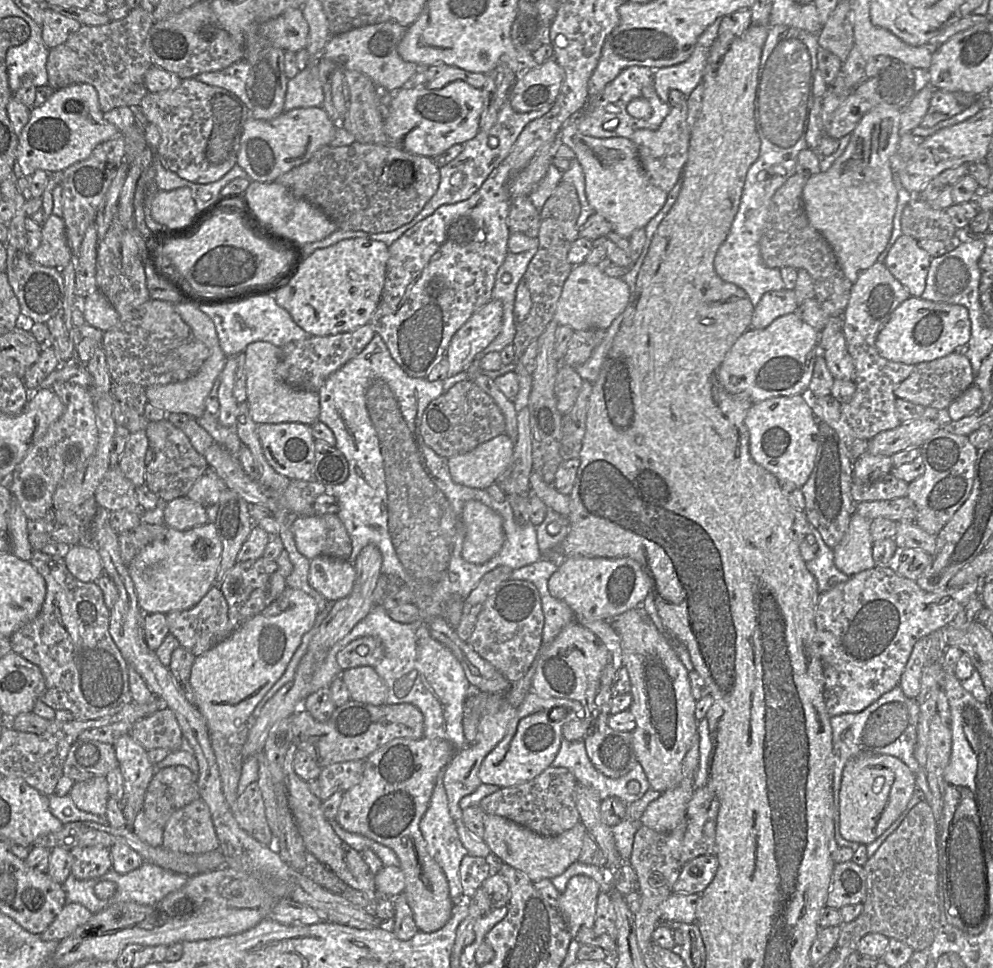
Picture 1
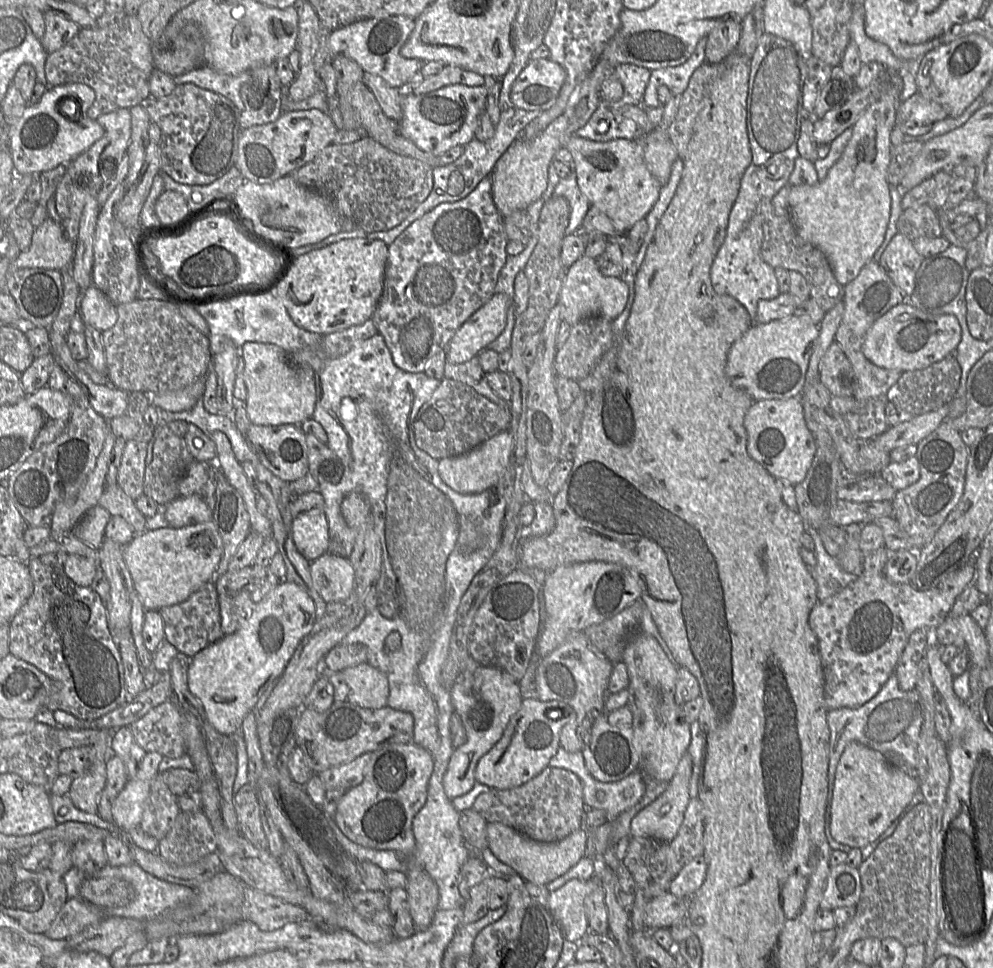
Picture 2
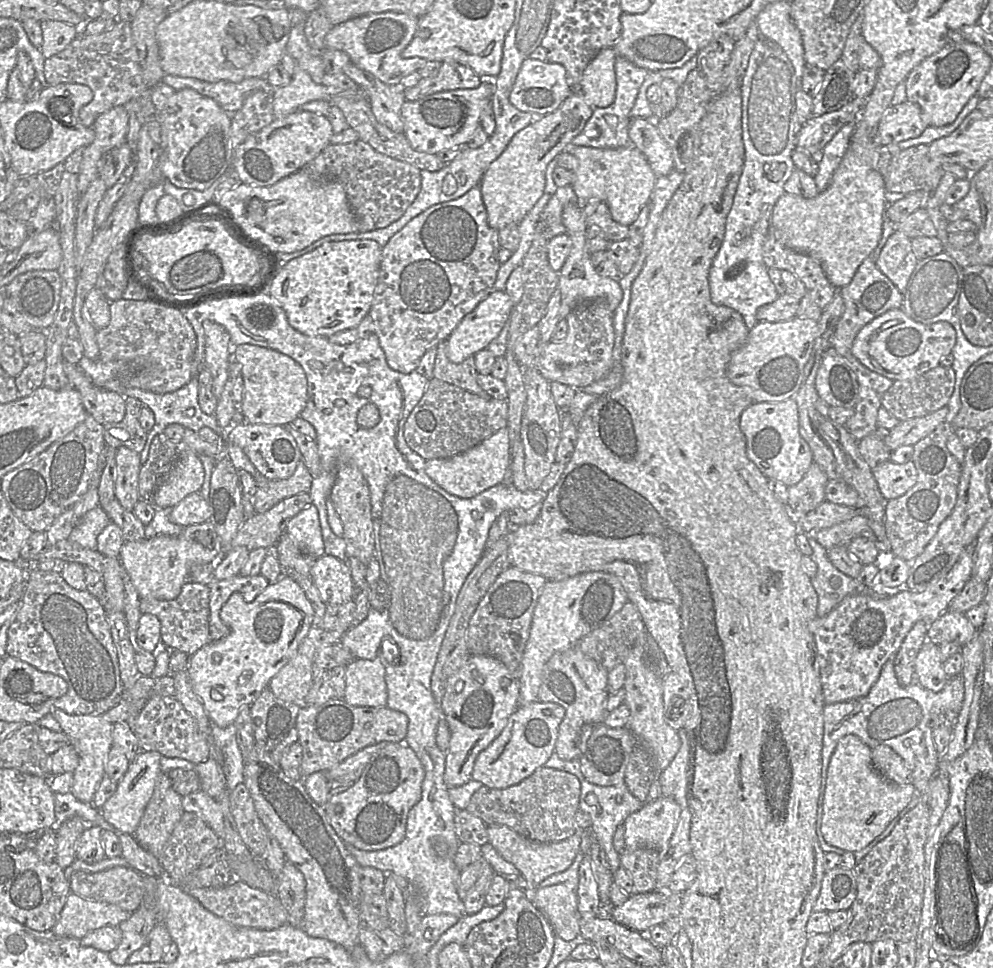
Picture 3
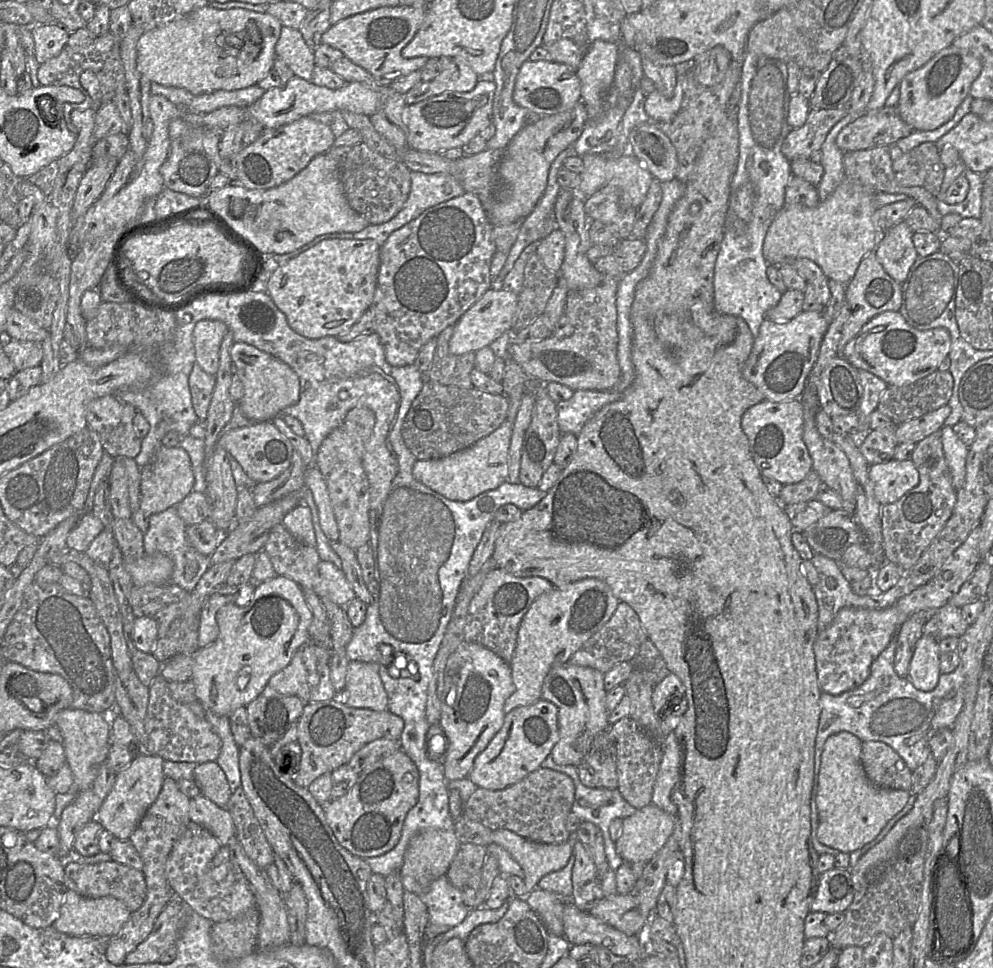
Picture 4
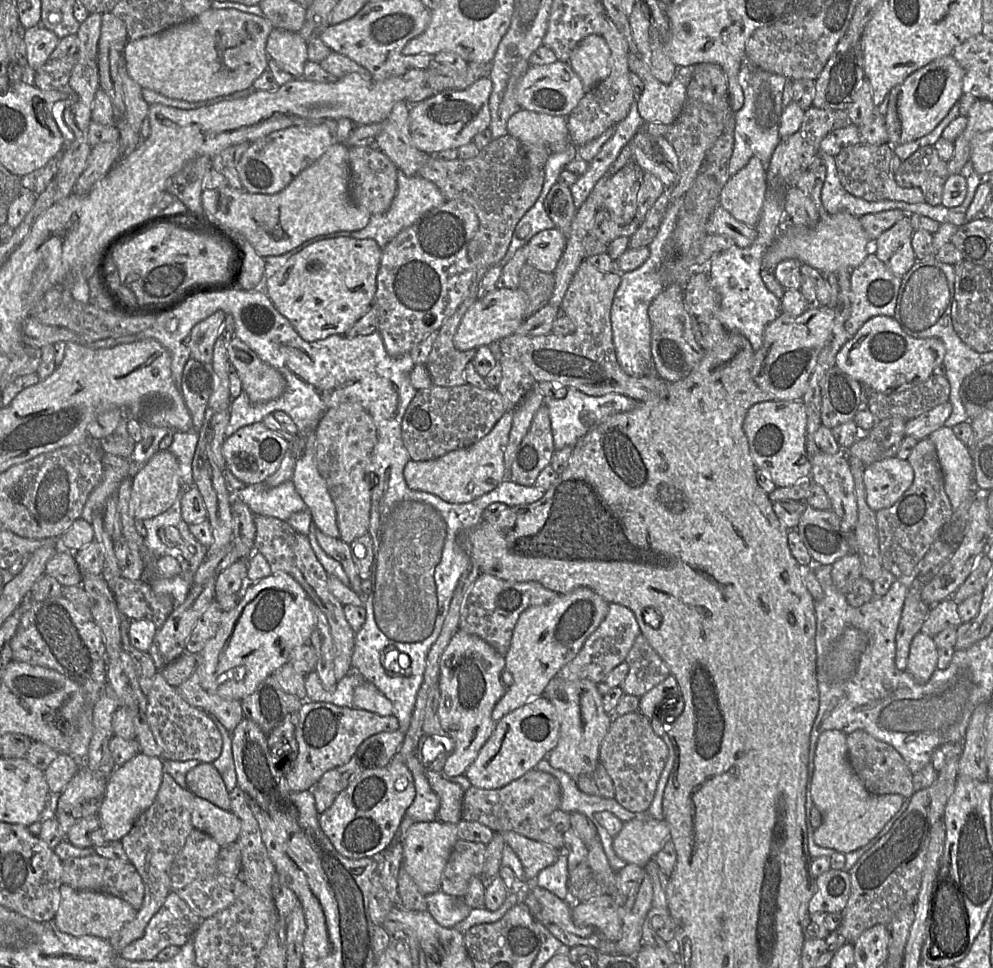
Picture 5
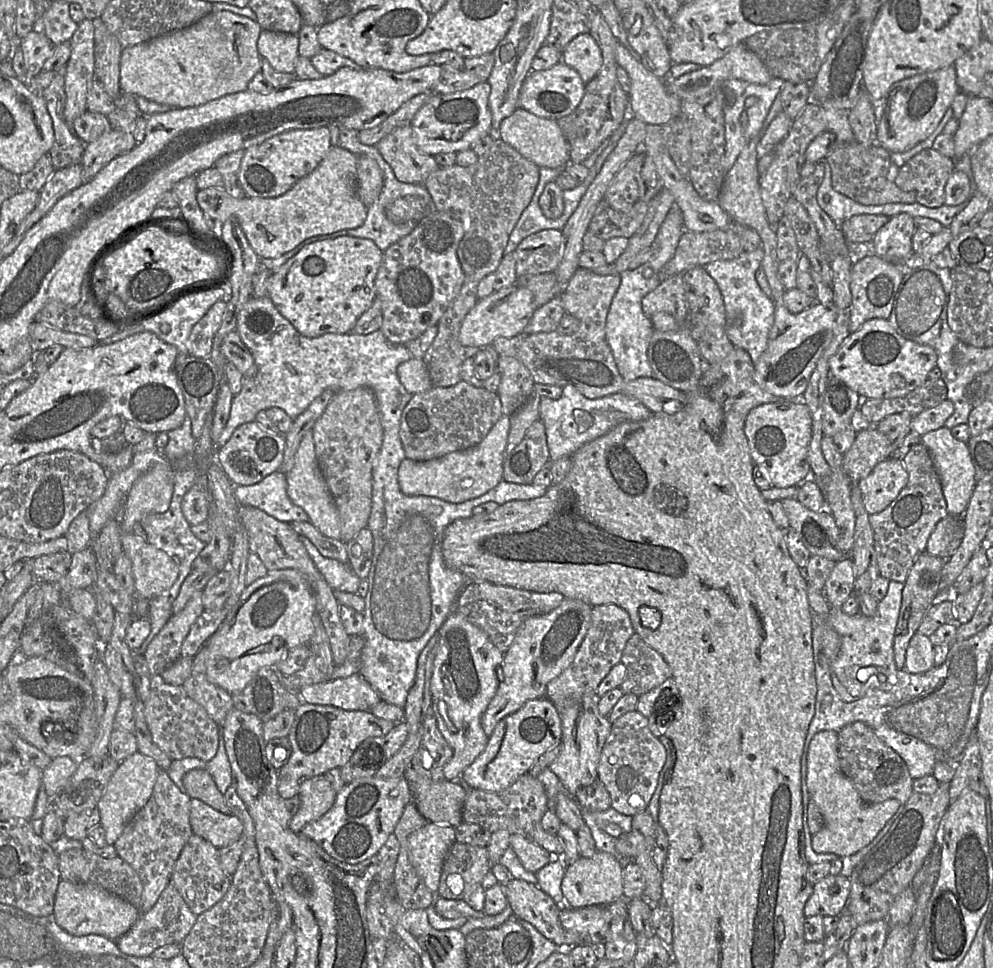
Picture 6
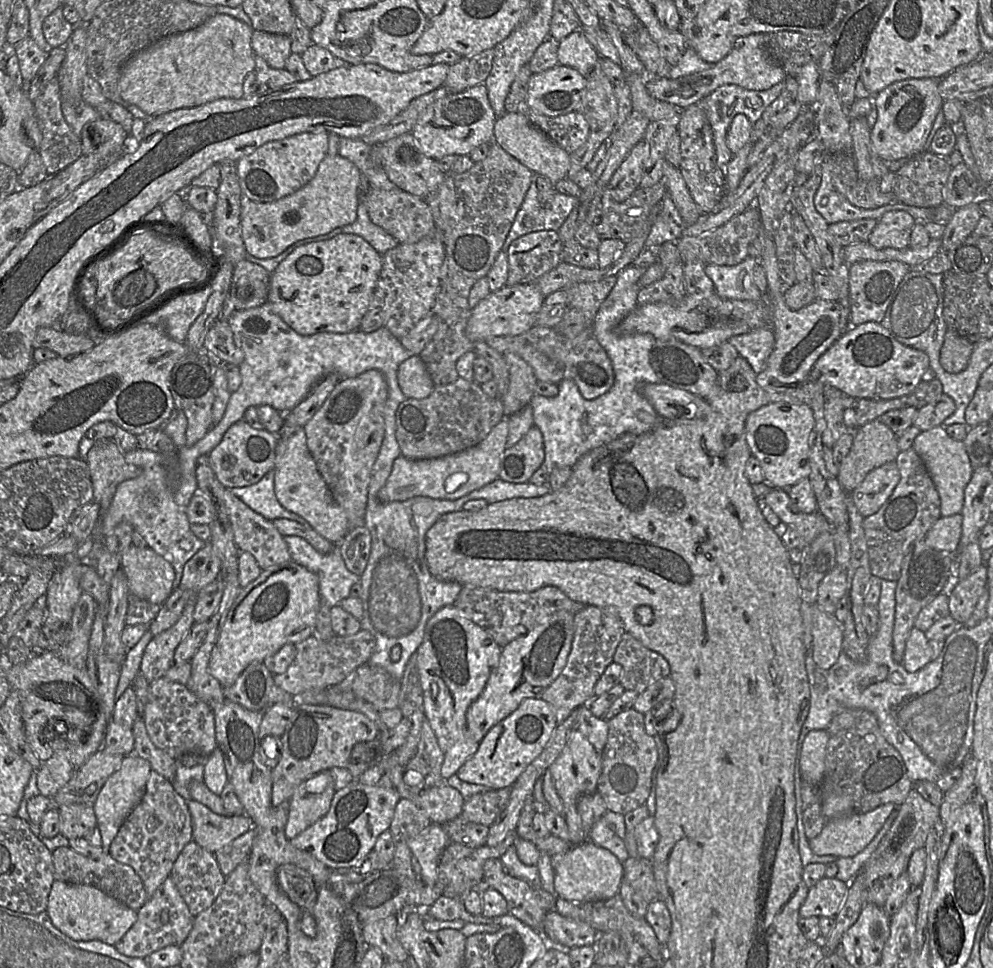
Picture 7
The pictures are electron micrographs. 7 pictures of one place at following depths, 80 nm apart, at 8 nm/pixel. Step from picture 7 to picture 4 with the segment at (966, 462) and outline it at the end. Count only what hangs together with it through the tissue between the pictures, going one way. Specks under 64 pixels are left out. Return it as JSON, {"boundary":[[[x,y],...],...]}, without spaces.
{"boundary":[[[943,426],[940,430],[952,485],[956,491],[959,491],[965,483],[966,459],[969,447],[955,434],[951,426]]]}

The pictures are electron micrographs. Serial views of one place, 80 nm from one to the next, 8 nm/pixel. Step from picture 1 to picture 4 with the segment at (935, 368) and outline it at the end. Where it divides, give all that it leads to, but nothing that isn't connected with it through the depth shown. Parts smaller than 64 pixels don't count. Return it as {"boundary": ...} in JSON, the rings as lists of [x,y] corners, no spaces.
{"boundary":[[[937,369],[913,383],[888,386],[876,410],[901,424],[948,404],[952,390],[952,374]]]}

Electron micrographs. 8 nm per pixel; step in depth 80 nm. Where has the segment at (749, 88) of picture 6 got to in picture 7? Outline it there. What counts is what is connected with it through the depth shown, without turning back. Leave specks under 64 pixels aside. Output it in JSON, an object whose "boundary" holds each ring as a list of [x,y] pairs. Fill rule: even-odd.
{"boundary":[[[785,80],[774,85],[765,91],[747,90],[735,84],[725,84],[715,89],[711,94],[699,100],[696,104],[706,114],[707,119],[711,125],[714,137],[714,145],[717,155],[717,164],[720,168],[725,169],[734,154],[726,145],[726,134],[733,118],[737,114],[744,114],[749,121],[754,125],[759,119],[762,118],[764,111],[775,101],[781,94],[785,86]],[[758,97],[762,100],[762,105],[758,109],[747,108],[745,100],[747,98]]]}

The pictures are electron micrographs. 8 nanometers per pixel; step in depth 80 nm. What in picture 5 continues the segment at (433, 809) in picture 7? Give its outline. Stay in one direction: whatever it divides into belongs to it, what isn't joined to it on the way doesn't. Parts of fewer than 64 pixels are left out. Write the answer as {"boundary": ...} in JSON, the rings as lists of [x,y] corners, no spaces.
{"boundary":[[[427,769],[426,777],[440,800],[437,820],[455,825],[459,823],[462,820],[462,801],[465,791],[442,773]]]}

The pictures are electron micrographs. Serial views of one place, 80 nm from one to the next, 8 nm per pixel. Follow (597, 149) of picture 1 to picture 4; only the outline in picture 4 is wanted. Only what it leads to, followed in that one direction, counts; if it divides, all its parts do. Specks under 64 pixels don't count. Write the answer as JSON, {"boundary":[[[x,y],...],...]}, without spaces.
{"boundary":[[[627,152],[618,158],[607,158],[601,154],[586,154],[582,156],[583,169],[579,173],[578,191],[585,198],[590,197],[605,186],[613,186],[619,190],[620,205],[622,208],[638,209],[645,200],[654,177],[638,161],[636,157]]]}

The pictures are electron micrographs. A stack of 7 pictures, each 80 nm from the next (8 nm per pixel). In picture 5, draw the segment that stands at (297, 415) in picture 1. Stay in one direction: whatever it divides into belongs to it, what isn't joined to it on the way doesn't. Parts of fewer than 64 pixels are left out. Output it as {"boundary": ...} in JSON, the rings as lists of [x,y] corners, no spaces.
{"boundary":[[[236,336],[228,345],[228,356],[241,379],[242,390],[252,403],[274,400],[284,393],[286,380],[283,375]]]}

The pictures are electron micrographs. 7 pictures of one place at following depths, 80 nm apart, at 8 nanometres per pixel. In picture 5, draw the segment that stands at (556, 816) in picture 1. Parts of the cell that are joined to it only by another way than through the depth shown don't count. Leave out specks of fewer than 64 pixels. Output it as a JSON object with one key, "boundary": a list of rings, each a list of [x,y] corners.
{"boundary":[[[533,769],[502,788],[480,789],[471,786],[464,793],[462,819],[483,824],[494,832],[513,831],[561,851],[564,846],[563,833],[557,831],[550,821],[551,814],[559,809],[560,801],[558,780]]]}

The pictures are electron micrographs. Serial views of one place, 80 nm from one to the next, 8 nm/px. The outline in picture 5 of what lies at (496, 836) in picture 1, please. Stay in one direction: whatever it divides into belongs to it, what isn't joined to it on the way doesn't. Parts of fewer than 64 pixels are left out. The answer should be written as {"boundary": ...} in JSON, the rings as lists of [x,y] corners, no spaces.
{"boundary":[[[513,831],[501,832],[506,845],[510,846],[522,863],[526,879],[534,883],[538,873],[554,864],[559,857],[559,850],[528,839]]]}

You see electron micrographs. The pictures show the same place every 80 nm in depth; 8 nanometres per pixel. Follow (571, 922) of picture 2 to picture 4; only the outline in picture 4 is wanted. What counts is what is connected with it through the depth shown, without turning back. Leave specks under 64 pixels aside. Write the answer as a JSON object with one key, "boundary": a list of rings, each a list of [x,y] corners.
{"boundary":[[[537,887],[529,892],[526,901],[530,908],[539,916],[548,932],[556,936],[563,936],[564,899]]]}

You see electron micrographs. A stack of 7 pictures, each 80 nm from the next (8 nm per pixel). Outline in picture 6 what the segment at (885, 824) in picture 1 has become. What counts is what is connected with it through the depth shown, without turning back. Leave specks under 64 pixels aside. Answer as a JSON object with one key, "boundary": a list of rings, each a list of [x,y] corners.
{"boundary":[[[833,730],[817,732],[807,750],[806,786],[810,799],[823,817],[823,827],[812,835],[811,846],[816,853],[831,853],[848,857],[866,847],[900,808],[896,799],[866,804],[852,782],[843,775],[837,757],[838,734]]]}

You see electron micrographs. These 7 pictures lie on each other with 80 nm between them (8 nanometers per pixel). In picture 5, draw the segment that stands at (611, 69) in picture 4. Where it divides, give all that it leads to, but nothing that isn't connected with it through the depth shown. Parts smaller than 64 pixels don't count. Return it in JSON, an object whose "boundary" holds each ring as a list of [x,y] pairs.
{"boundary":[[[597,34],[588,35],[575,48],[568,64],[580,78],[585,93],[608,76],[610,56],[607,42]]]}

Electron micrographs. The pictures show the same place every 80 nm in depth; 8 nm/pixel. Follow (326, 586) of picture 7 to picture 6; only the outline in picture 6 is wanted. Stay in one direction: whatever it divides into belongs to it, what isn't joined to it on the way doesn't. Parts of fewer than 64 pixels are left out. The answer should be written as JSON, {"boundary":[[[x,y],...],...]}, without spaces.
{"boundary":[[[300,536],[310,558],[333,591],[356,593],[361,579],[348,564],[322,556],[313,543]]]}

